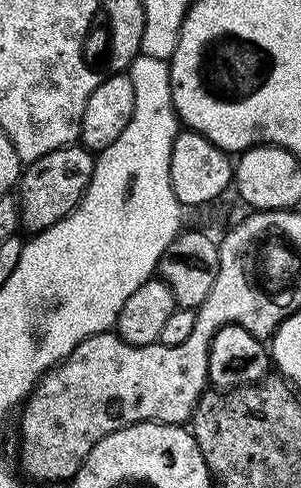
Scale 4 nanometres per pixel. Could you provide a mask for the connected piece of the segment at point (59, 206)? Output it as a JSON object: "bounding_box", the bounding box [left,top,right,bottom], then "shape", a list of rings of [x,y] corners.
{"bounding_box":[20,144,95,232],"shape":[[[81,144],[65,146],[40,160],[29,163],[20,175],[20,201],[22,203],[22,226],[30,232],[47,230],[52,224],[64,220],[86,195],[92,180],[95,155]]]}

